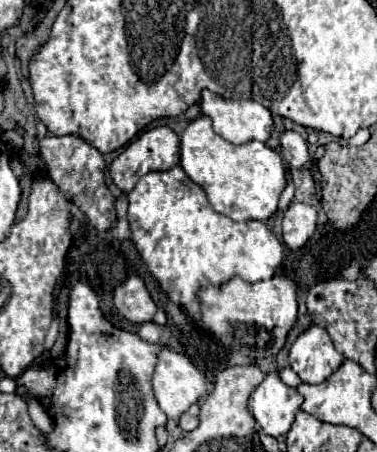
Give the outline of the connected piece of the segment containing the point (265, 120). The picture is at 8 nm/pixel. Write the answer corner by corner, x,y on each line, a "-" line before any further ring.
201,93
201,111
213,119
213,129
233,145
249,141
265,143
273,131
271,113
257,101
223,99
217,93

